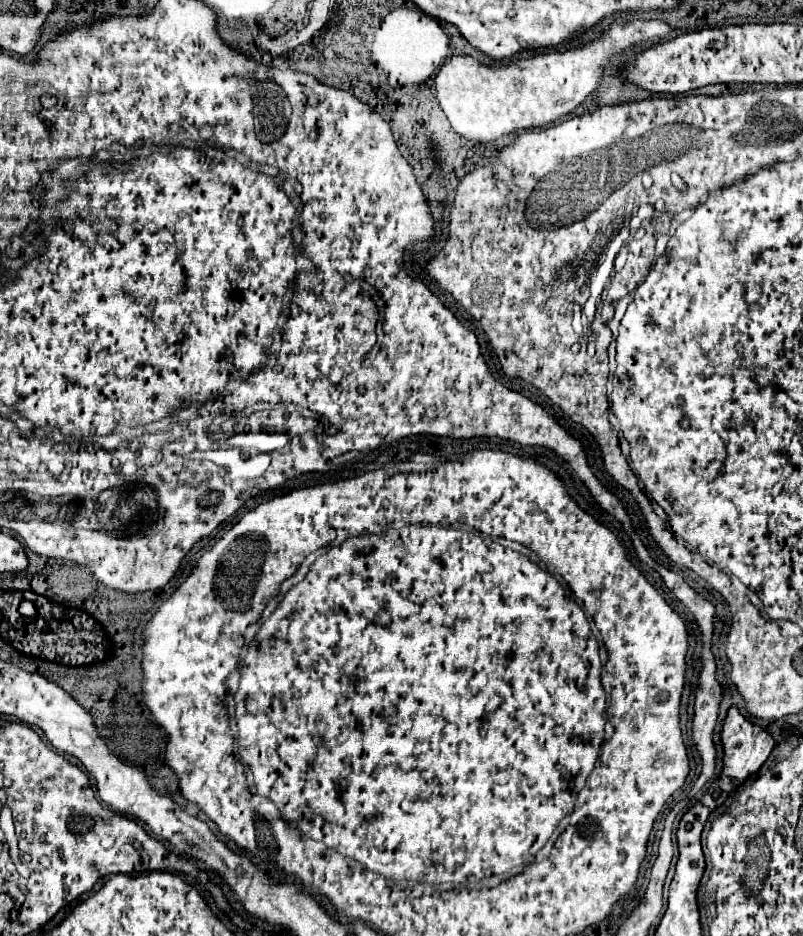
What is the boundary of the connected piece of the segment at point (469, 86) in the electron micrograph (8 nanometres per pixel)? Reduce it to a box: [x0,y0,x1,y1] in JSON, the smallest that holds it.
[435,20,669,142]

